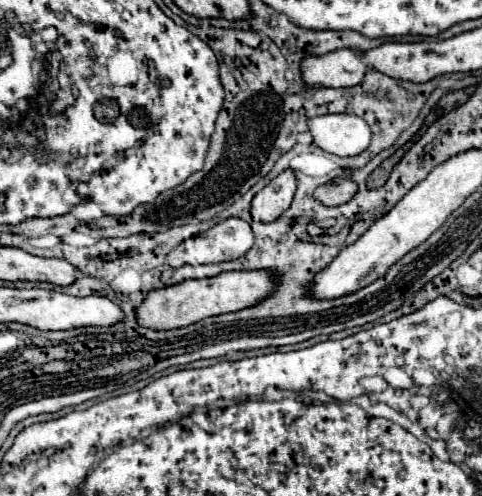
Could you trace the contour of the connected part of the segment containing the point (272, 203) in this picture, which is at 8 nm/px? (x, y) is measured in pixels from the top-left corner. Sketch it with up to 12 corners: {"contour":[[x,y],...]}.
{"contour":[[291,169],[271,179],[251,201],[253,221],[271,223],[293,201]]}

